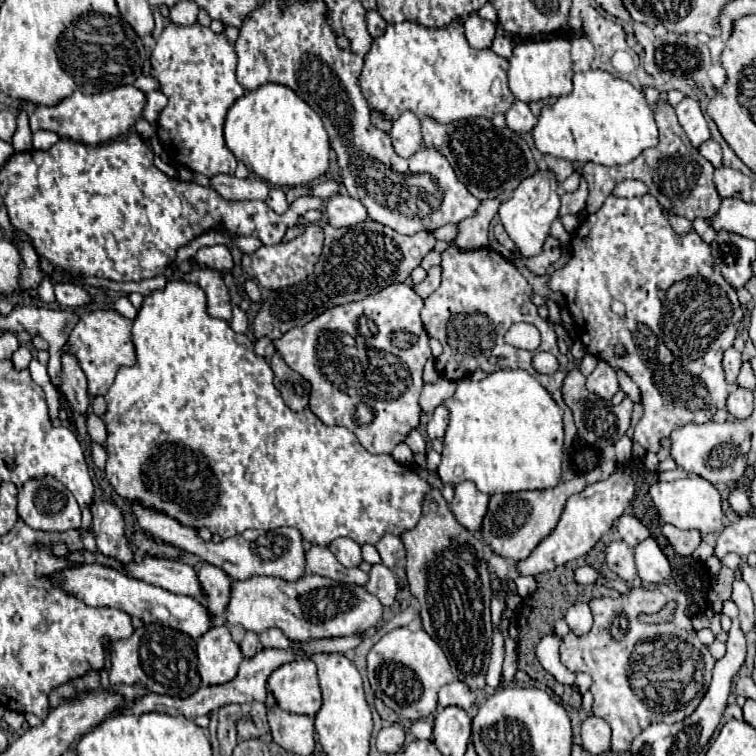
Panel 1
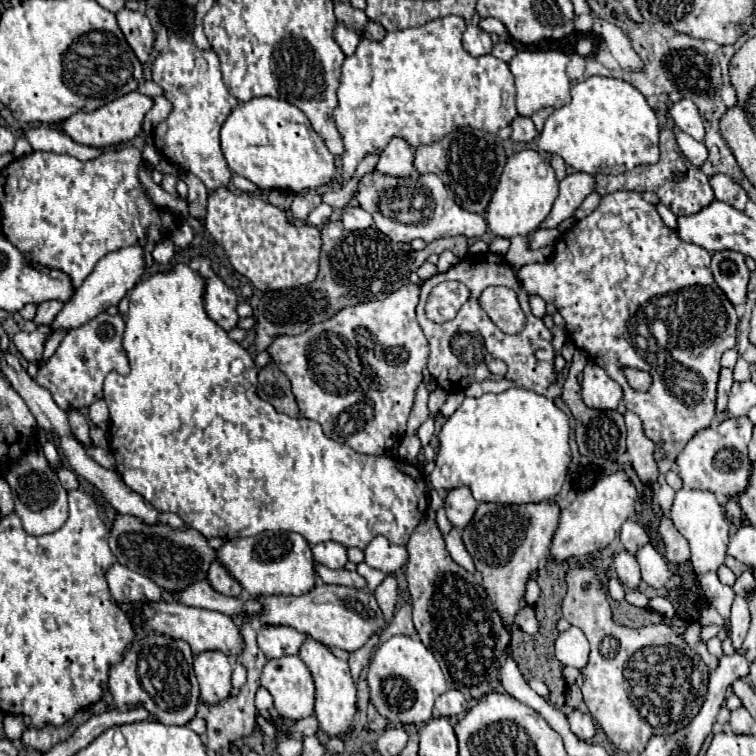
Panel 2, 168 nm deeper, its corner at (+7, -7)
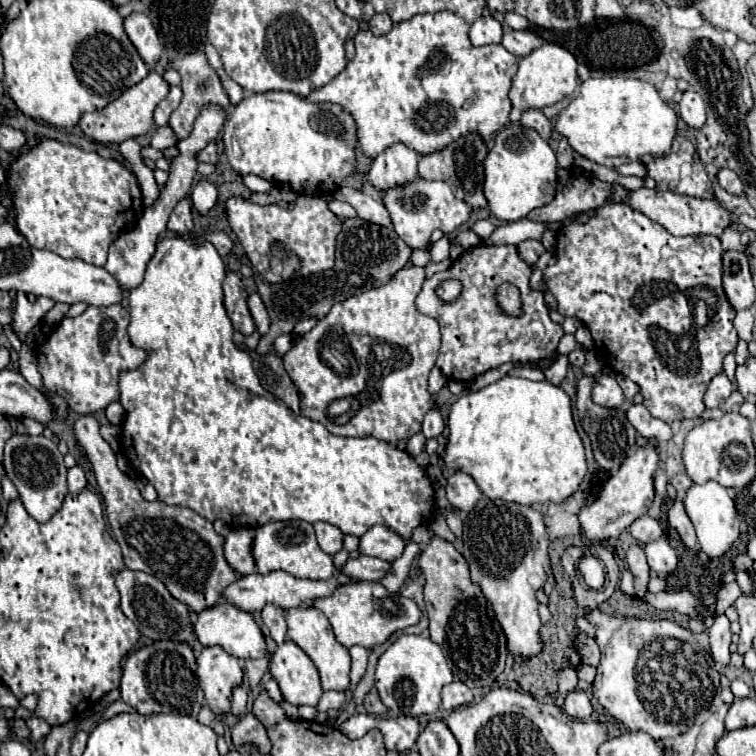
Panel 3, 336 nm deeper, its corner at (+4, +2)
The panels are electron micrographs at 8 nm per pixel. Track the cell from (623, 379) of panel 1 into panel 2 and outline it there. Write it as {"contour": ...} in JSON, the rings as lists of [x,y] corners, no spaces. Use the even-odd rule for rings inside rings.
{"contour":[[[626,412],[626,428],[628,428],[628,454],[632,456],[632,466],[638,474],[638,478],[646,484],[652,486],[658,480],[658,464],[654,460],[654,452],[658,448],[656,442],[652,442],[644,430],[642,430],[642,420],[634,412]]]}

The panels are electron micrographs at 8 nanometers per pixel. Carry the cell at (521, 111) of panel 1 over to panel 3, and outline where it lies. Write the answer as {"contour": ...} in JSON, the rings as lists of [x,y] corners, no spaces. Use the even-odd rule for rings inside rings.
{"contour":[[[539,109],[523,111],[523,115],[521,115],[521,123],[523,123],[523,127],[531,127],[531,129],[535,129],[543,139],[549,141],[553,125],[551,125],[551,121],[549,121]]]}

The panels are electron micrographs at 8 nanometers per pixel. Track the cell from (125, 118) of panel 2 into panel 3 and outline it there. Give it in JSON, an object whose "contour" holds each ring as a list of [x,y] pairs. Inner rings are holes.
{"contour":[[[151,71],[143,81],[129,87],[121,97],[111,101],[105,109],[83,113],[79,119],[79,127],[87,137],[91,137],[99,143],[111,143],[111,145],[117,145],[117,143],[137,137],[137,135],[145,135],[153,125],[153,109],[167,95],[167,91],[169,91],[169,85],[165,83],[165,79],[161,75],[157,75],[155,71]]]}

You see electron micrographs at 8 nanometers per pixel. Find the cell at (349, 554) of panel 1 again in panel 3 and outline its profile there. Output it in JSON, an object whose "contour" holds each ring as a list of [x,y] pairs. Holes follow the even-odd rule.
{"contour":[[[315,523],[315,533],[317,533],[317,543],[327,555],[335,555],[343,549],[343,533],[329,525],[329,523]]]}

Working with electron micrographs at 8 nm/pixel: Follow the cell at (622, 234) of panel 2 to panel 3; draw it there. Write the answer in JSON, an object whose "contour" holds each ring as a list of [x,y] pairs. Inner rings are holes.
{"contour":[[[613,183],[611,195],[607,197],[607,201],[603,203],[603,207],[595,209],[595,215],[589,217],[587,223],[571,223],[563,229],[559,229],[557,233],[557,249],[555,249],[555,263],[551,267],[547,267],[543,271],[543,279],[547,289],[553,293],[553,297],[559,303],[559,313],[563,317],[577,317],[579,321],[583,321],[583,325],[591,331],[593,341],[595,341],[595,351],[601,357],[601,363],[611,367],[613,371],[621,373],[623,377],[633,379],[639,387],[641,387],[641,395],[643,395],[643,405],[649,409],[649,413],[657,419],[663,419],[665,423],[673,423],[673,421],[683,421],[683,419],[699,419],[705,411],[705,403],[703,403],[703,395],[707,391],[707,383],[711,383],[711,379],[723,371],[723,357],[735,349],[737,345],[737,331],[733,327],[733,317],[735,317],[735,309],[731,307],[725,291],[723,291],[723,283],[721,283],[721,241],[713,235],[689,235],[689,237],[675,237],[671,235],[665,227],[661,227],[659,223],[655,223],[653,219],[649,219],[647,215],[643,215],[641,211],[635,211],[629,203],[627,203],[627,195],[629,191],[619,185]]]}

